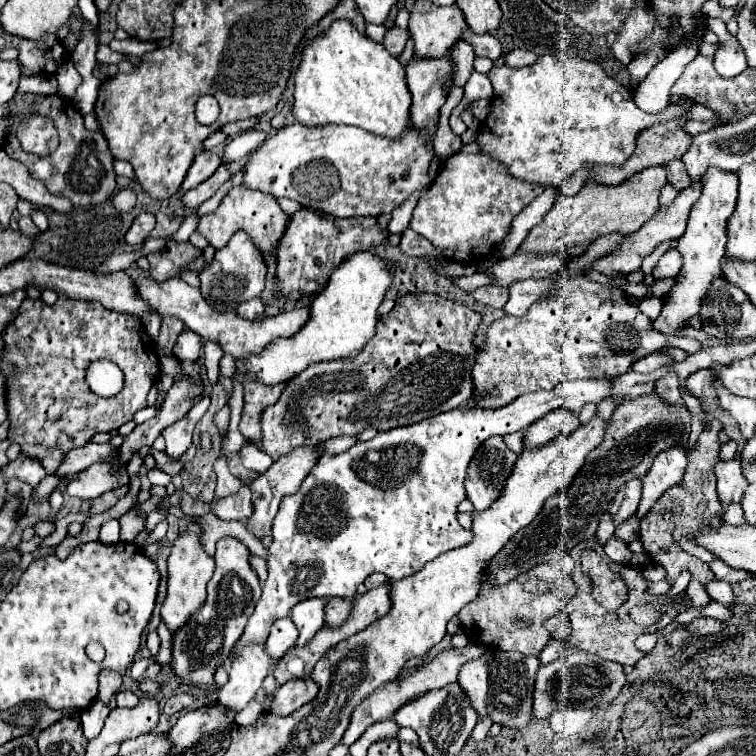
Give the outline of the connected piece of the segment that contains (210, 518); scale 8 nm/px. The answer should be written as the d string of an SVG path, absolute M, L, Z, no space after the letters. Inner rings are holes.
M211 512L200 517L191 516L188 520L197 522L203 529L201 543L208 555L214 556L216 542L224 536L236 537L241 543L247 545L247 549L253 555L259 555L259 557L267 555L267 549L261 545L261 541L251 531L247 531L241 521L222 521Z

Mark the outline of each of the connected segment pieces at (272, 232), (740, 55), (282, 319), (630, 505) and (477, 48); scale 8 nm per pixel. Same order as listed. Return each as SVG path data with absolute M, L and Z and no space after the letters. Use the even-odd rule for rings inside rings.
M239 185L229 191L229 195L223 199L221 207L215 213L201 217L197 231L217 249L217 247L225 247L227 241L231 239L231 235L235 231L243 229L251 235L255 245L259 245L259 249L265 253L267 249L277 247L279 235L283 233L285 225L287 225L287 213L281 211L281 207L277 205L277 201L271 195L261 193L261 191L253 191L245 185Z
M709 19L709 29L719 37L719 49L715 53L715 69L721 77L735 77L747 69L743 47L737 37L731 35L721 19Z
M139 275L137 279L133 279L133 285L135 285L135 291L139 291L139 297L151 309L155 309L161 317L169 317L169 315L179 317L189 329L197 331L203 339L209 339L209 341L217 343L223 349L223 353L231 355L235 361L239 361L247 355L259 355L267 345L271 345L279 337L295 335L311 317L311 307L309 305L303 305L303 307L293 309L293 311L279 313L279 315L269 317L265 321L247 321L247 319L241 319L237 313L219 313L211 305L205 303L199 289L189 287L179 277L169 279L167 283L157 283L149 277Z
M631 479L617 491L613 505L609 509L615 525L619 525L621 521L625 521L627 517L631 517L637 511L637 505L641 501L641 485L643 485L641 479Z
M473 33L473 35L467 35L465 41L473 47L475 55L479 55L479 57L489 57L491 61L495 61L497 57L503 55L501 43L493 35L489 35L489 33L483 33L483 35Z

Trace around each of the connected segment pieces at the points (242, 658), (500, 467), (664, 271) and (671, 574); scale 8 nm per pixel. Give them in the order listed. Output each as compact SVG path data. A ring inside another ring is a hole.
M249 643L245 645L243 649L239 649L235 653L235 659L231 663L231 671L229 671L229 683L225 687L221 687L219 691L219 703L225 705L227 709L239 713L241 709L247 707L247 703L255 697L255 693L259 691L263 679L271 673L275 661L273 657L265 651L265 645L259 645L259 643Z
M493 435L479 445L479 451L473 455L467 479L465 479L465 493L475 509L483 511L487 503L499 493L503 479L511 473L517 455L507 449L503 437Z
M669 249L657 263L657 267L653 269L653 277L655 279L665 279L665 277L675 277L681 271L683 265L683 257L677 249Z
M707 413L707 425L703 429L703 433L697 439L697 445L693 447L693 451L687 451L687 469L683 475L683 481L675 487L671 487L669 491L665 491L663 499L659 503L685 503L685 509L671 509L669 511L665 507L653 507L643 519L641 519L641 529L639 529L639 537L643 541L643 547L647 553L651 553L655 563L661 563L667 569L667 579L675 581L679 577L679 573L683 569L689 569L693 573L693 579L701 581L703 585L707 581L713 579L713 571L709 569L707 563L687 555L681 547L679 547L679 539L681 537L689 537L689 533L695 533L701 525L711 525L717 527L721 523L721 503L715 491L715 473L713 473L713 465L715 459L719 457L719 431L723 429L723 423L719 419L713 417L713 413Z

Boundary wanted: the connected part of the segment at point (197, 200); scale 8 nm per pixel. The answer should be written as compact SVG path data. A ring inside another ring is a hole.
M221 163L221 165L219 165L219 171L215 171L207 181L199 183L199 187L193 187L191 191L187 191L187 193L183 195L183 203L185 203L187 207L199 207L199 205L201 205L203 201L207 201L229 177L231 177L231 171L227 169L225 163Z

